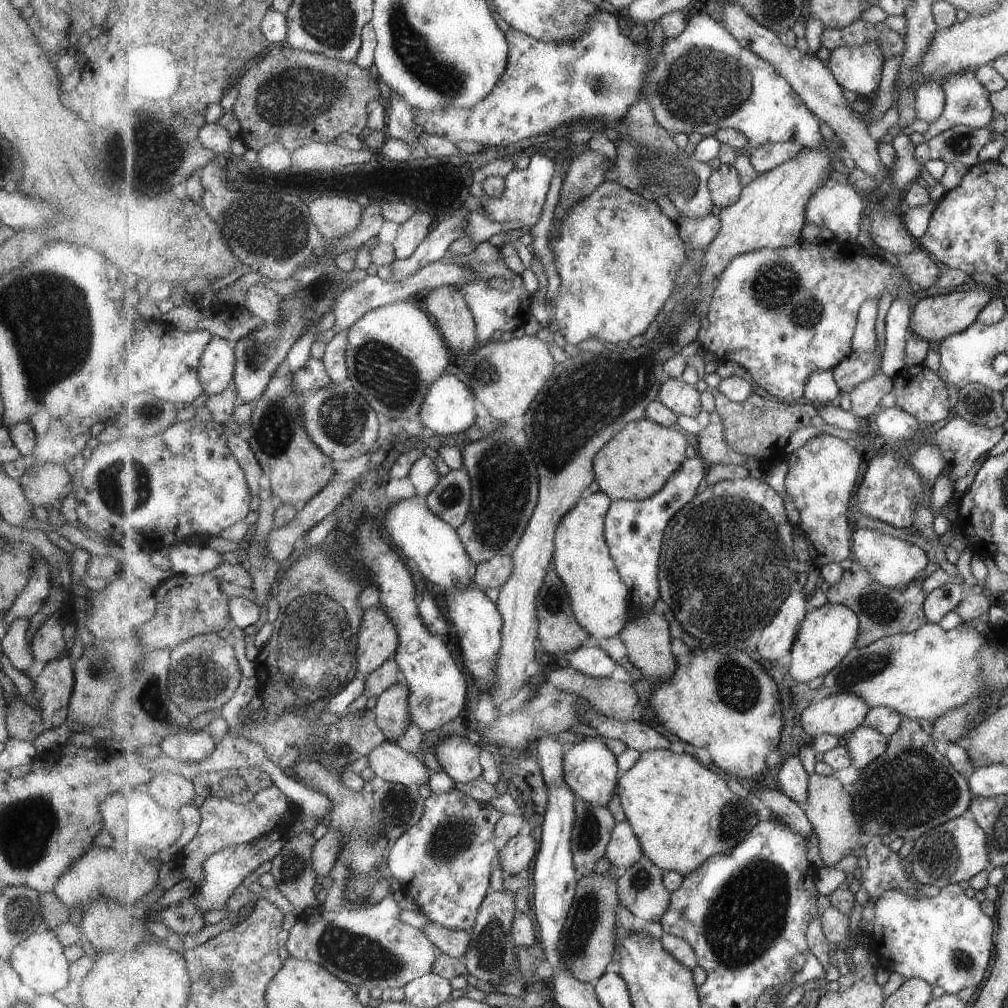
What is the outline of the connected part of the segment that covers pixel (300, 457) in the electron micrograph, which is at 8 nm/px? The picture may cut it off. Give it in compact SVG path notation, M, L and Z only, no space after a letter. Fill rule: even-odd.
M286 362L273 375L252 412L248 441L264 468L266 482L274 496L281 503L303 508L327 486L333 476L333 459L310 437L306 427L304 404L314 391L295 390L293 375Z

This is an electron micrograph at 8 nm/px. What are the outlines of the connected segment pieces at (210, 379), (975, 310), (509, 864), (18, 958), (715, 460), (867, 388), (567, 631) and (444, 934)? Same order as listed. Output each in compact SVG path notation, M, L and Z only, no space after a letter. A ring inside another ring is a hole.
M215 337L201 357L200 379L209 397L221 394L234 382L236 352L228 340Z
M969 290L925 297L914 306L910 320L912 332L929 342L944 341L950 336L967 330L978 320L979 313L991 300L993 299L987 290Z
M519 834L509 839L506 845L500 850L497 858L501 870L507 872L510 876L519 874L527 870L540 849L535 838L529 835Z
M51 930L35 931L25 940L18 942L17 946L12 948L8 962L26 992L51 996L52 992L65 986L68 981L68 964L63 955L63 946Z
M711 413L710 423L697 435L697 455L710 467L715 464L735 464L749 470L750 476L757 475L759 462L747 455L737 452L725 438L721 415Z
M883 372L877 373L873 378L870 378L868 381L861 383L852 393L849 394L851 398L851 406L853 412L861 417L863 420L869 418L869 416L873 416L875 414L877 416L881 407L881 400L894 389L894 380L892 377L887 376L887 374Z
M549 571L539 598L537 599L538 614L540 615L540 642L544 650L555 654L557 657L573 653L592 634L577 620L572 607L572 600L565 583L557 574L557 571Z
M427 920L426 925L421 930L440 947L442 953L455 958L463 959L473 940L471 930L448 929L435 921Z

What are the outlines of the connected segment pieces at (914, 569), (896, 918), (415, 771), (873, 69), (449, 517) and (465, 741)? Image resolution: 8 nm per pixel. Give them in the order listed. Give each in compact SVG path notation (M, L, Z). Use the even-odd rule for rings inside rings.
M855 529L853 552L852 559L859 560L860 564L874 576L874 581L890 589L904 589L909 586L916 581L917 577L920 577L930 563L927 552L921 546L869 529Z
M957 883L947 885L934 897L916 899L906 895L904 891L889 891L877 902L874 908L875 918L873 932L876 938L882 940L885 949L885 960L889 960L887 968L891 972L897 972L905 980L917 977L932 984L941 986L945 992L957 994L963 988L975 986L986 980L987 968L993 958L993 934L995 934L995 920L989 917L975 897L969 897L965 890Z
M389 739L372 748L366 758L378 782L401 783L417 789L417 786L427 784L432 773L423 764L421 756L406 752L399 744Z
M877 41L856 47L839 47L830 53L828 67L837 82L864 99L876 95L884 73L884 51Z
M450 468L435 490L426 497L427 506L457 529L467 520L472 505L472 478L465 468Z
M448 736L434 750L441 769L455 782L475 780L483 768L479 762L481 746L465 736Z

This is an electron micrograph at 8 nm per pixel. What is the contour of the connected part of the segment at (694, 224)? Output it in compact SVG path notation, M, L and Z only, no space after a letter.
M715 214L699 218L684 217L678 222L681 238L695 253L704 253L722 227L721 219Z

